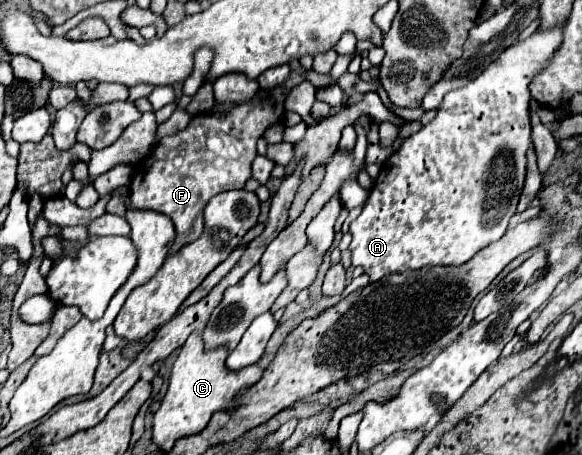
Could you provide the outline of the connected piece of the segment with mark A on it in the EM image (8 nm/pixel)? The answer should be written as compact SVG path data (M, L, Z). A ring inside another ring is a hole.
M564 25L536 31L528 39L508 47L476 79L450 91L436 119L410 135L402 147L382 163L364 211L350 223L352 265L364 267L372 281L426 265L462 265L506 233L508 219L516 213L524 185L526 151L532 145L528 85L548 65L558 45L562 45L562 29Z

